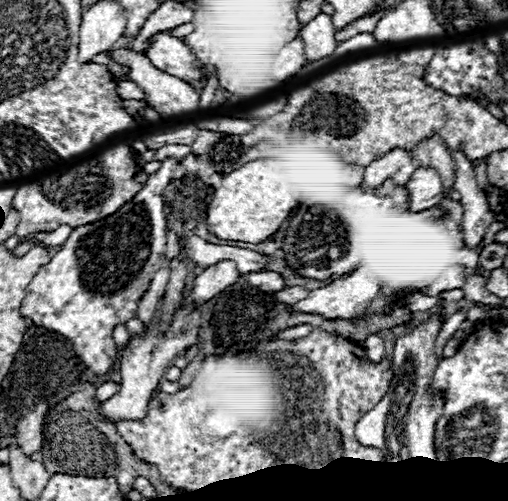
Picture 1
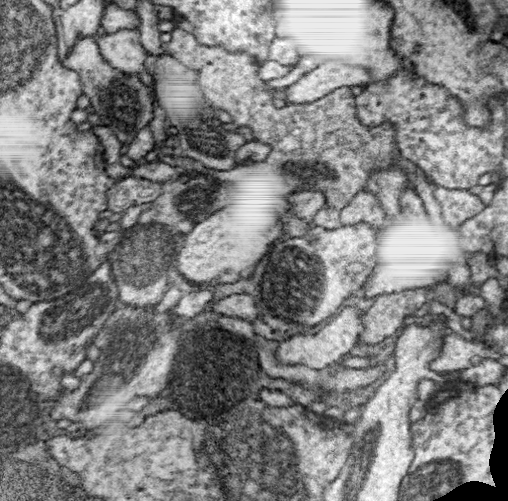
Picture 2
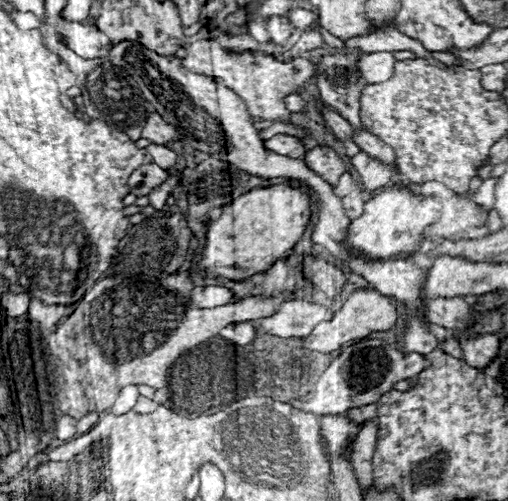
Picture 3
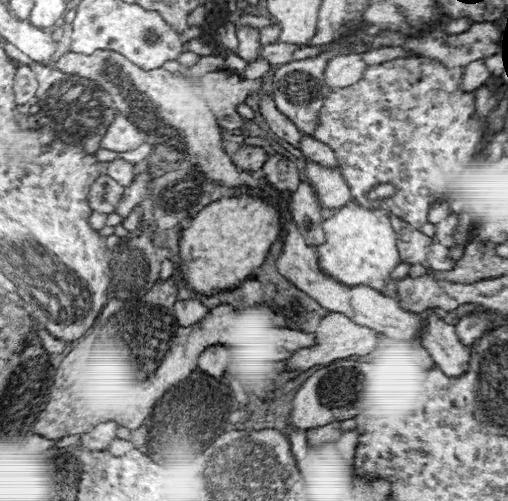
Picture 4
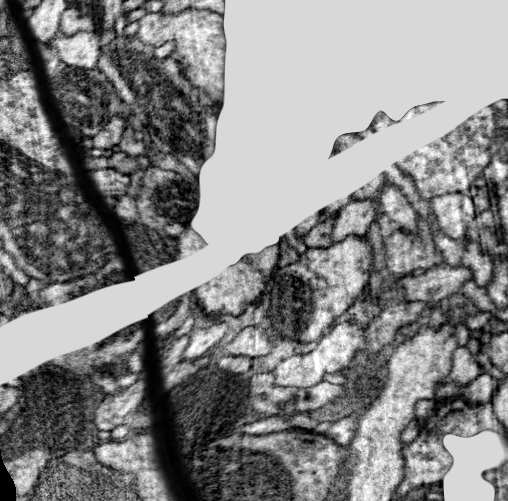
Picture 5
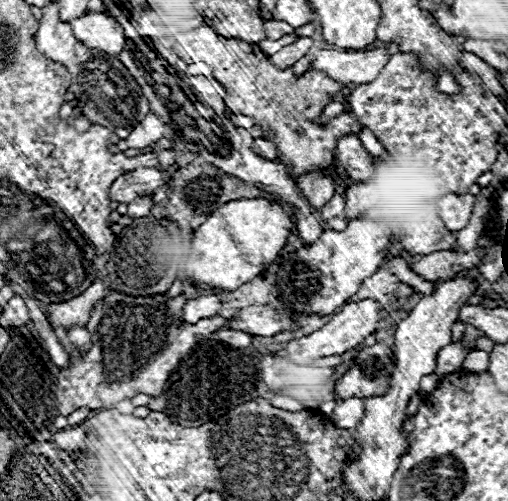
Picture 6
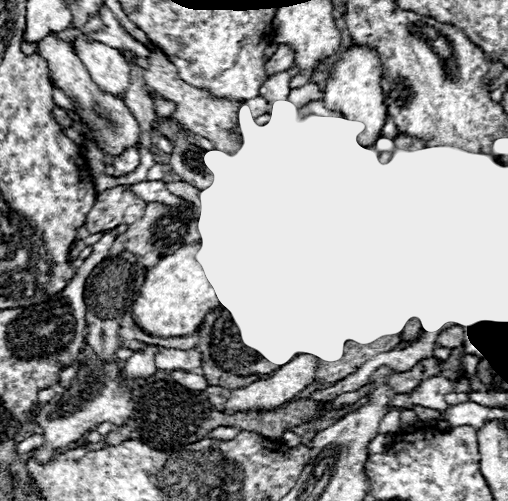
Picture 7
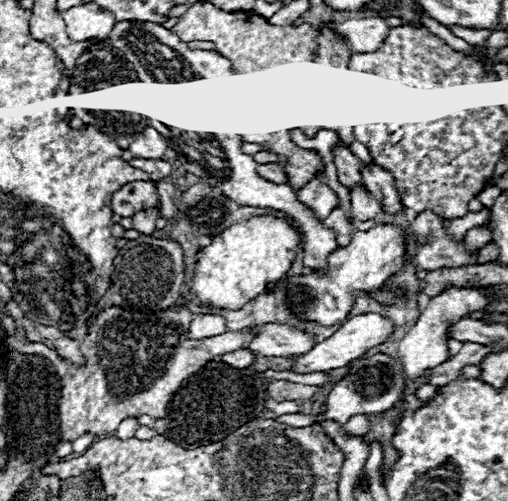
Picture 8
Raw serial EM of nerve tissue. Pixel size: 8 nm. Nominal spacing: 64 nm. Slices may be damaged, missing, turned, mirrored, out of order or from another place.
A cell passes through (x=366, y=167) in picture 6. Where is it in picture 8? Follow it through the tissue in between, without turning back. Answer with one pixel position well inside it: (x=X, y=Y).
(x=349, y=167)

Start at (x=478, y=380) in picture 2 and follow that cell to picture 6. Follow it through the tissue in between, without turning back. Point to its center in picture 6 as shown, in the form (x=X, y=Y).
(x=478, y=362)

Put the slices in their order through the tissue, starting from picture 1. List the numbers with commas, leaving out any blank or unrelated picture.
1, 7, 2, 5, 6, 8, 3, 4

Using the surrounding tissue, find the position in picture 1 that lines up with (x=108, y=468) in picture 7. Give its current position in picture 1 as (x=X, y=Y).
(x=192, y=403)

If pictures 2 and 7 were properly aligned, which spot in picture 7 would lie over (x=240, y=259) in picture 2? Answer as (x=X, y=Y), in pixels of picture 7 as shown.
(x=196, y=304)

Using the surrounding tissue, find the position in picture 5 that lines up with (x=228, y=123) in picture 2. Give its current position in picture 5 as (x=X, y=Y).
(x=202, y=105)

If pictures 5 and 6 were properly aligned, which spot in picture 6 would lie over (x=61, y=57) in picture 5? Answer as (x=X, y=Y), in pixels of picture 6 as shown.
(x=93, y=46)

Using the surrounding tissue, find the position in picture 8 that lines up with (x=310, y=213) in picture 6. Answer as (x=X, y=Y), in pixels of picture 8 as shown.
(x=312, y=232)

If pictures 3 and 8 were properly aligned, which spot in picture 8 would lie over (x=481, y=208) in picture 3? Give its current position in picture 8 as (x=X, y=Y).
(x=478, y=235)

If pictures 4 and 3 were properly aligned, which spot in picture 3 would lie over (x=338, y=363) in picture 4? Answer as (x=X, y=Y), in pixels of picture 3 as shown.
(x=362, y=339)

